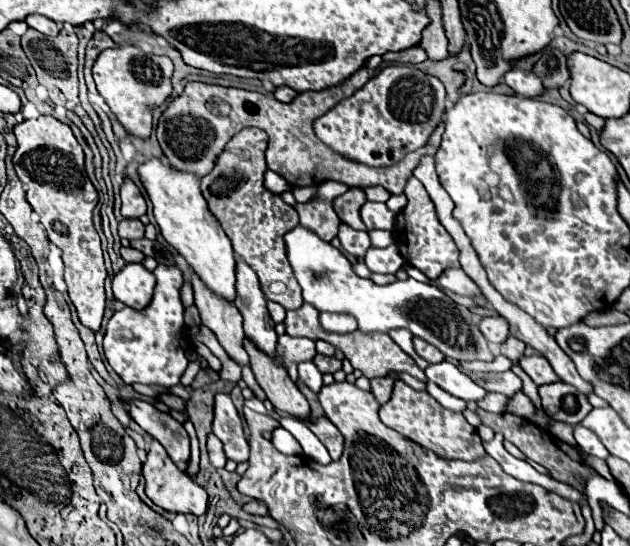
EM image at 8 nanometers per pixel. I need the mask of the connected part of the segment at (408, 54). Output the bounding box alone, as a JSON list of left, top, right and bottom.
[382,44,428,64]

